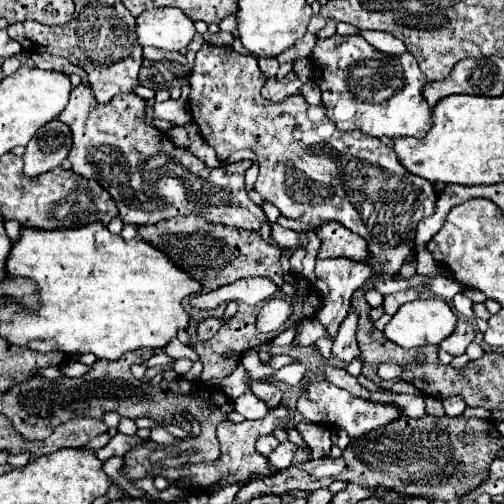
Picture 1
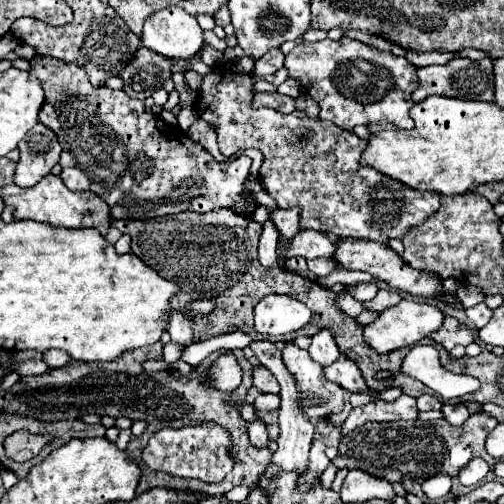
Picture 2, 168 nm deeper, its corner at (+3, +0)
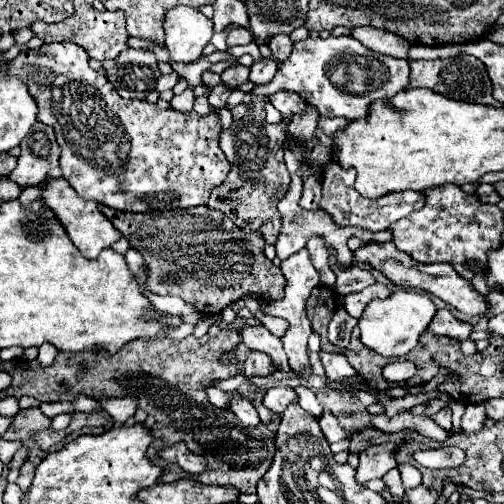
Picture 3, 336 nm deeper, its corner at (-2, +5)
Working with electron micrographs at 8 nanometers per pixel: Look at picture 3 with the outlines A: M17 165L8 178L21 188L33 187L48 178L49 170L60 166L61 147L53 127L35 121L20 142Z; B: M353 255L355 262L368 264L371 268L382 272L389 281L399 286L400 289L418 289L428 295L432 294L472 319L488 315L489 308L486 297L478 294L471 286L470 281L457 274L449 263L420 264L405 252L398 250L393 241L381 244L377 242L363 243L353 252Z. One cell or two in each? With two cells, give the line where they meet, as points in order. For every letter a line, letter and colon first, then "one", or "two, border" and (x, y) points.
A: one
B: one

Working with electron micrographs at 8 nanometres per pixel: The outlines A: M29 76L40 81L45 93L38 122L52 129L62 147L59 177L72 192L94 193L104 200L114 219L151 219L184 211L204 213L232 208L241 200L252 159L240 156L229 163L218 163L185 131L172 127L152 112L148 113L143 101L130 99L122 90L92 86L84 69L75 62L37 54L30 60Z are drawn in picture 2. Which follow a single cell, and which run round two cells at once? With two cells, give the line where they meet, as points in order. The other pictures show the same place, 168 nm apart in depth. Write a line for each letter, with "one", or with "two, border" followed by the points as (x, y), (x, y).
A: one

